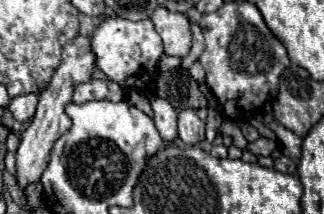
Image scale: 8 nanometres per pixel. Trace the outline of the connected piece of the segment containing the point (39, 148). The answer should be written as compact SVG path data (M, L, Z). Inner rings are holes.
M78 35L62 47L62 63L54 71L48 87L42 91L38 107L36 107L36 115L34 115L30 127L24 131L20 147L16 151L16 181L22 191L24 191L24 187L40 181L40 175L44 173L44 167L48 165L48 155L50 155L52 143L60 135L64 135L64 131L68 131L72 127L72 121L68 119L68 115L64 115L64 107L72 101L74 85L88 81L92 69L94 69L94 55L92 55L88 37Z

